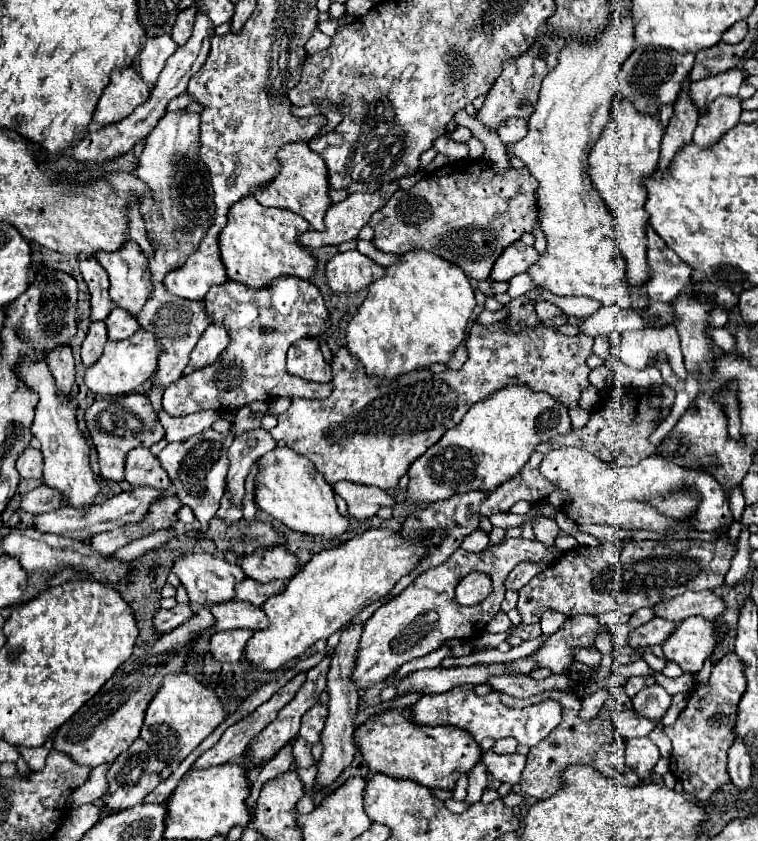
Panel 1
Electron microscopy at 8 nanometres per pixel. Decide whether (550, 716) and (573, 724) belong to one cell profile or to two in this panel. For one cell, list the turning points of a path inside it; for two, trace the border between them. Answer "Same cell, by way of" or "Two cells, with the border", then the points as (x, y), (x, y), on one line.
Two cells, with the border (530, 747), (537, 746), (560, 724), (563, 710), (562, 705), (557, 700), (544, 700), (538, 703), (533, 701)

